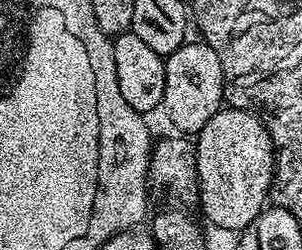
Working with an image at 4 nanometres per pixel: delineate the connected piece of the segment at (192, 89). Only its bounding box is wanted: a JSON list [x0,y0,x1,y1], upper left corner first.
[163,40,225,136]

